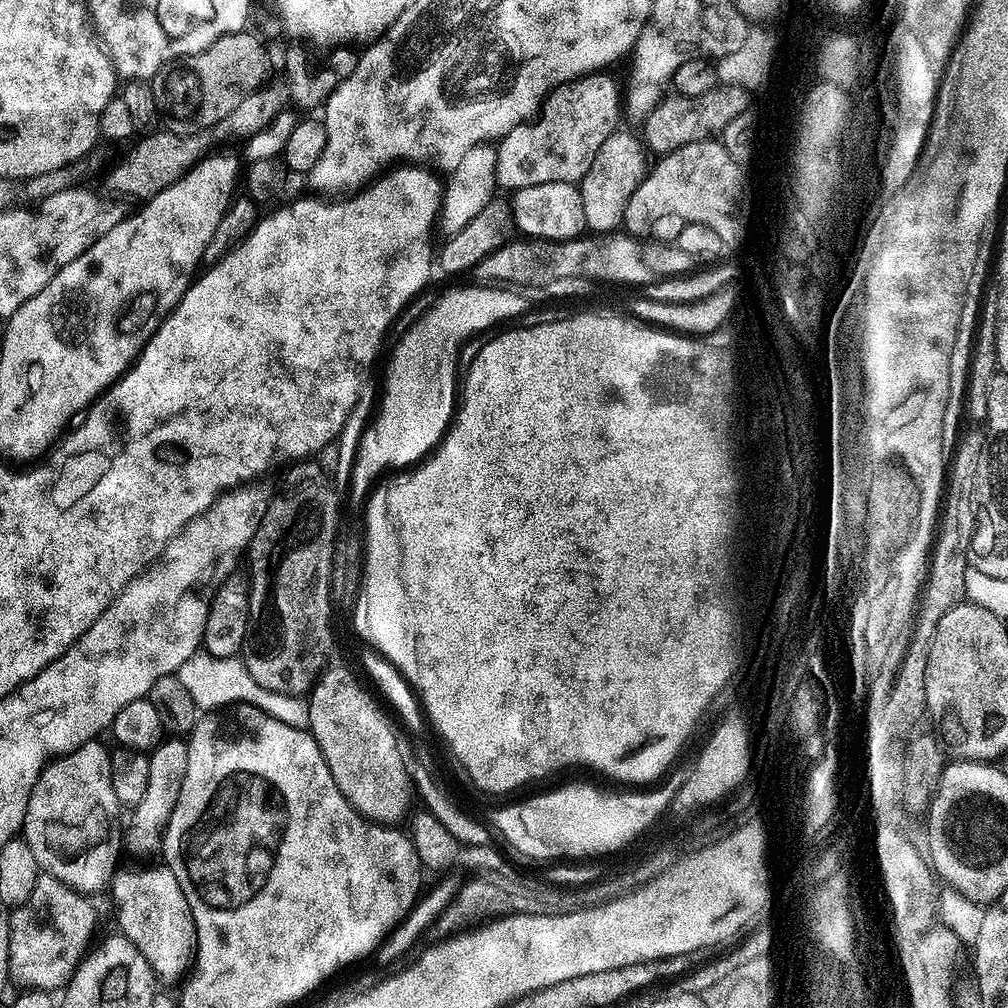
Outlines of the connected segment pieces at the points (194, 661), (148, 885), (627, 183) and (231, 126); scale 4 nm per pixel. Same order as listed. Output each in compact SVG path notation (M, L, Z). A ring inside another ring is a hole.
M197 650L186 662L182 662L178 673L182 686L186 686L190 698L194 698L197 709L216 710L221 706L235 706L238 704L253 704L255 708L261 708L269 712L271 716L280 716L283 713L285 697L277 696L274 692L267 692L248 673L243 659L236 656L218 658L209 656L203 650Z
M167 866L160 868L144 868L141 872L117 871L112 877L110 893L116 903L116 920L120 923L119 931L146 958L152 968L153 977L164 984L179 981L191 969L196 955L196 927L190 914L190 906L186 902L186 894L182 894L182 886L178 886L178 878Z
M613 130L599 141L600 149L598 144L591 153L590 163L583 169L578 180L578 185L580 184L578 212L583 223L585 220L593 228L591 231L596 234L611 233L617 227L618 220L617 217L616 220L612 217L612 208L623 209L629 193L640 183L646 171L646 163L644 164L646 148L641 137L620 131Z
M269 82L257 92L246 94L240 99L238 106L234 106L234 110L226 114L226 118L219 120L206 132L179 136L167 130L149 131L141 135L144 137L140 141L137 139L131 145L133 148L129 150L128 157L113 170L112 176L116 179L116 188L132 196L144 196L143 198L156 196L163 188L168 188L174 182L181 180L198 161L209 155L213 151L212 143L215 140L236 139L237 142L243 142L248 137L258 134L258 130L270 126L273 118L279 112L285 111L289 104L288 88L282 82L276 82L276 84Z

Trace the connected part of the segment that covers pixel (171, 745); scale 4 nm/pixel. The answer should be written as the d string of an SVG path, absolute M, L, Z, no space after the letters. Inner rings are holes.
M168 738L152 749L148 756L150 775L146 781L144 797L138 801L138 806L131 809L128 820L128 833L123 833L122 844L132 856L152 856L161 851L164 842L164 832L170 822L170 814L174 814L174 806L178 802L178 790L182 786L185 774L185 754L187 743L180 738Z

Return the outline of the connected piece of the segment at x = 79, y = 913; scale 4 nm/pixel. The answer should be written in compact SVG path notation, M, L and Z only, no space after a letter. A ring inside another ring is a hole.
M47 874L38 877L30 898L26 898L20 908L11 909L8 917L8 974L13 985L21 984L19 987L24 990L50 993L67 985L89 951L93 943L92 935L96 932L96 908L88 900L91 899L85 893L74 891L70 886L58 882L58 878Z

